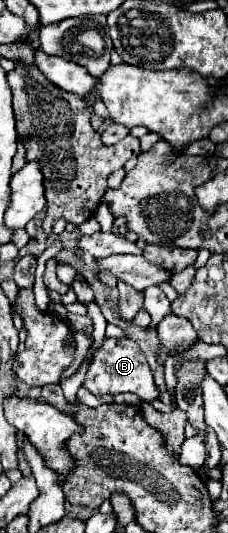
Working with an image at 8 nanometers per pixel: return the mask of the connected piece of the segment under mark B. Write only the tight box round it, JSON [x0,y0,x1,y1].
[84,338,160,402]

